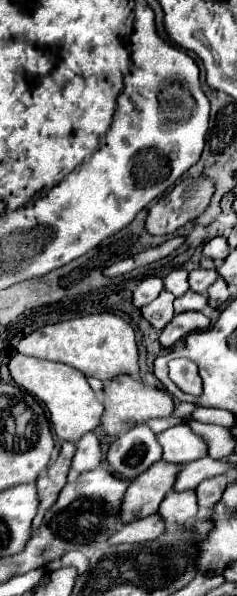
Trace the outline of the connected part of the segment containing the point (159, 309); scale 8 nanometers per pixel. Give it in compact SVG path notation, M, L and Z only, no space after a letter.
M162 291L150 305L146 305L142 309L144 319L148 319L154 329L164 329L174 317L172 301L174 301L174 295L168 291Z

